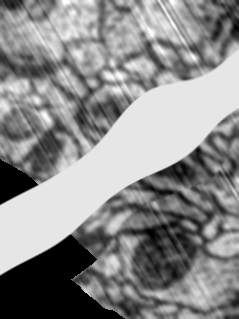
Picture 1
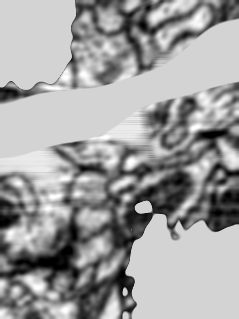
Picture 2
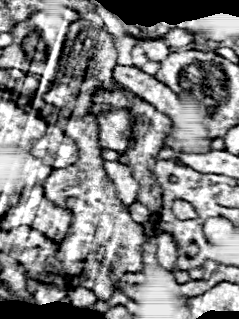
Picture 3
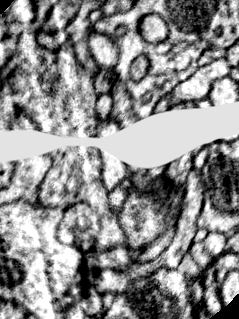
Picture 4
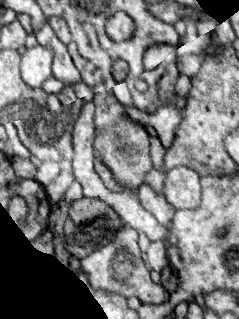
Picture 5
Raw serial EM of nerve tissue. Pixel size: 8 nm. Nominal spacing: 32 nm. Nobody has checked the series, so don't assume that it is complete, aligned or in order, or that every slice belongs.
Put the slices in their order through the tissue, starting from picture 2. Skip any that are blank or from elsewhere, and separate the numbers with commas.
2, 1, 5, 4, 3

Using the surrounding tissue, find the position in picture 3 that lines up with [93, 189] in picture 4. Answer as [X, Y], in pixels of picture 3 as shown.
[89, 166]

